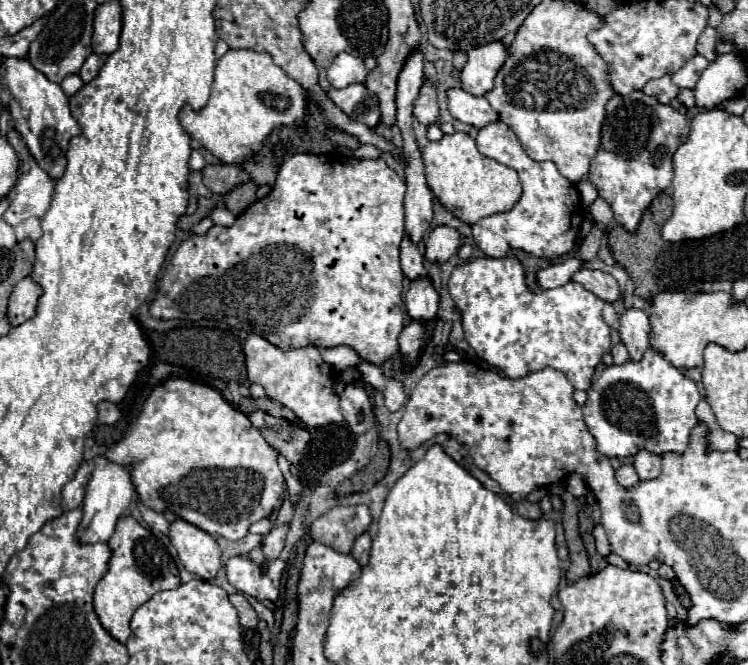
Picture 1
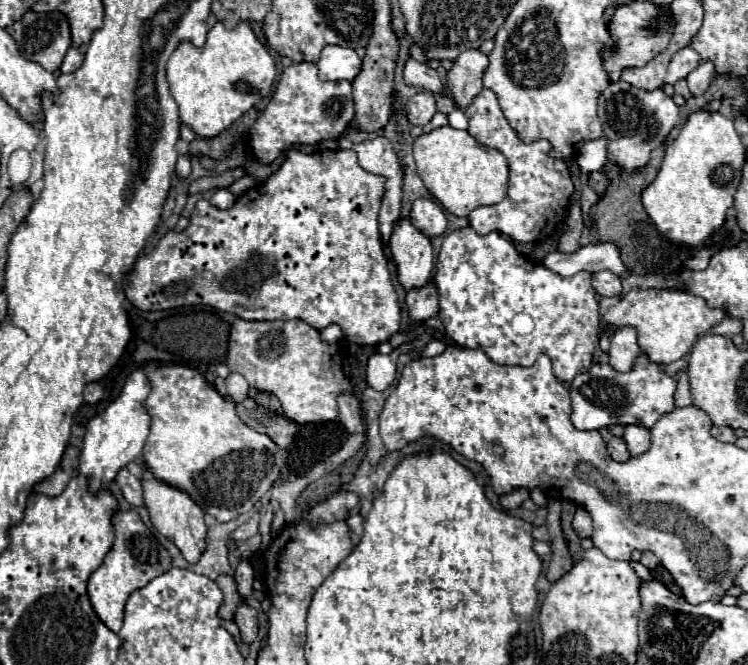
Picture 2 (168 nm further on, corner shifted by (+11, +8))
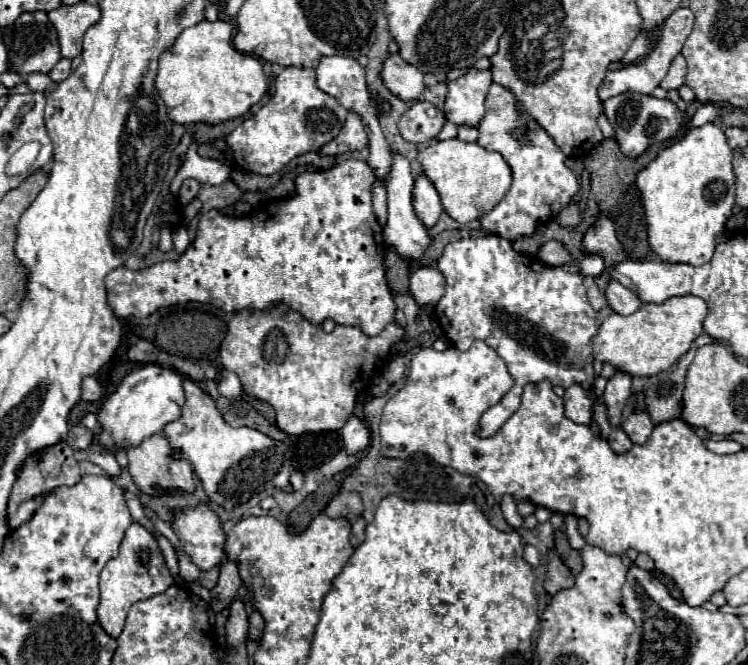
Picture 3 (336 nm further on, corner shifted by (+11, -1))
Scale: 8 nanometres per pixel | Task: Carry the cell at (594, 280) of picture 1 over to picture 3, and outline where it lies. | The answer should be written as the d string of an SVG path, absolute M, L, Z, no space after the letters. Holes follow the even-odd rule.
M609 281L607 289L605 289L605 299L607 299L609 307L621 315L635 313L641 307L641 299L617 281Z

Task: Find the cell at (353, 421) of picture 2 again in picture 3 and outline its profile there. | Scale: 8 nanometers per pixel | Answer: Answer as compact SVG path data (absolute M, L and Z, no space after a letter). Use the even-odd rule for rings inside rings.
M351 415L347 419L347 423L343 425L341 437L343 437L345 451L349 455L357 455L363 449L367 449L367 445L369 445L369 429L355 415Z

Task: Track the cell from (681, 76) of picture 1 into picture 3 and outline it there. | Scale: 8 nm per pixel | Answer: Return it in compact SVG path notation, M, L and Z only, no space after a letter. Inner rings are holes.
M677 55L669 67L669 73L665 75L665 79L661 81L661 87L665 91L671 91L671 89L679 89L683 83L685 83L685 75L687 75L687 63L685 63L685 57L683 55Z

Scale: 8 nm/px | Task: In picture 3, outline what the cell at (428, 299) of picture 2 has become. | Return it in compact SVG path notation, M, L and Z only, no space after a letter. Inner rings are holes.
M419 267L411 273L409 293L419 307L435 307L445 293L445 277L437 273L437 267Z

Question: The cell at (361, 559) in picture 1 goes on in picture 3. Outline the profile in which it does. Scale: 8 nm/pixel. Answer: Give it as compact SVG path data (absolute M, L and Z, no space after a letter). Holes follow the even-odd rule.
M359 517L359 519L353 523L353 531L351 531L351 545L353 545L353 547L359 547L363 539L365 539L365 519L363 519L363 517Z

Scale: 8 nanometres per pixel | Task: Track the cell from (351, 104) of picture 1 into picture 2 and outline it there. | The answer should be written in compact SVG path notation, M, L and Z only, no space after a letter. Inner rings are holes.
M299 62L283 68L273 98L247 132L247 142L253 156L261 164L271 164L295 144L319 144L323 140L337 140L353 118L351 90L351 84L345 80L321 82L317 78L317 66L311 62Z

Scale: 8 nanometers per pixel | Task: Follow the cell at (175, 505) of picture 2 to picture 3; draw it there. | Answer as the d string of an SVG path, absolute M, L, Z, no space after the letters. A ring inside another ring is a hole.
M153 435L145 439L139 447L127 449L127 457L129 457L129 473L143 495L159 495L159 493L171 493L171 491L193 493L197 487L197 479L193 475L189 461L173 459L169 443L165 441L163 435Z

